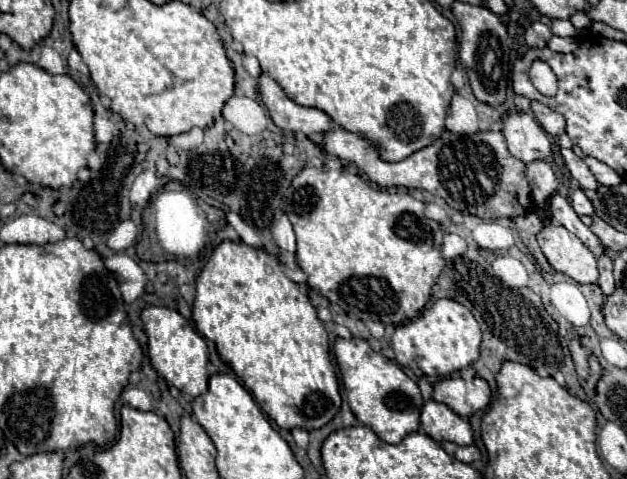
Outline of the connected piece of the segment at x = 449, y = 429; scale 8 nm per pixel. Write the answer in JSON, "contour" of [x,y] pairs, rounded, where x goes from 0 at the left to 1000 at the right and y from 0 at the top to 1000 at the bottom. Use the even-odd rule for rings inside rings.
{"contour":[[[692,833],[679,837],[670,866],[670,887],[692,921],[721,921],[727,929],[753,929],[750,883],[730,871],[718,850],[695,841]]]}

